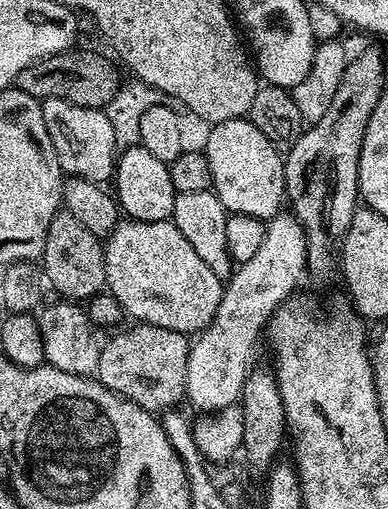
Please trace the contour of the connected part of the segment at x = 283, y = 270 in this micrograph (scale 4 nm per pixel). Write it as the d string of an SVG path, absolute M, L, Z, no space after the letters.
M282 212L274 216L273 218L268 219L265 235L263 236L263 244L259 244L259 248L255 252L255 256L251 256L251 260L240 263L234 269L233 273L229 275L227 279L227 285L222 289L221 292L221 303L219 308L215 312L215 316L211 320L211 324L205 327L204 330L200 331L196 335L195 341L189 347L189 359L187 360L187 378L186 378L186 390L184 397L187 399L187 402L190 402L191 405L197 409L197 412L212 412L214 410L222 410L228 406L234 405L241 397L241 389L245 383L246 378L249 376L251 367L254 365L253 362L253 349L257 346L257 337L262 337L263 331L268 327L269 319L276 314L277 309L283 305L286 305L290 301L289 298L293 294L293 289L301 282L301 277L306 277L307 269L306 262L308 260L308 246L307 240L305 238L304 228L301 226L301 222L298 218L294 217L292 213Z

